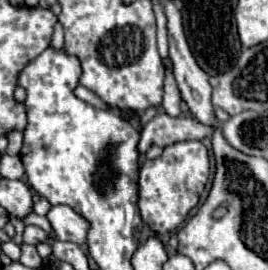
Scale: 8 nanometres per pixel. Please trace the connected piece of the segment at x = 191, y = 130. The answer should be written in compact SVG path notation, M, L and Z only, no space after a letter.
M161 110L161 112L157 112L155 118L151 118L143 126L141 140L139 140L139 152L145 154L151 144L169 146L169 144L183 142L183 140L211 138L211 134L213 134L213 126L201 124L199 120L187 118L187 116L171 118Z

